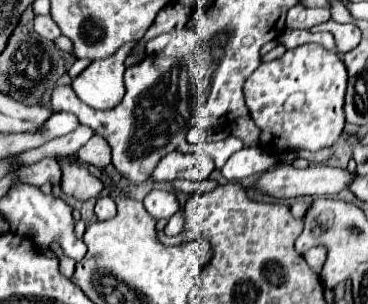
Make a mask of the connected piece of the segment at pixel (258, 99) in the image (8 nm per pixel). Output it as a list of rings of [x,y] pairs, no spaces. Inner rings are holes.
[[[302,44],[292,50],[286,50],[284,56],[272,60],[272,62],[262,62],[262,66],[252,72],[252,76],[244,84],[244,96],[246,96],[246,106],[250,110],[252,120],[256,126],[262,130],[260,134],[260,148],[268,150],[272,154],[286,152],[286,150],[320,150],[328,148],[334,144],[334,140],[342,134],[344,128],[344,92],[346,92],[346,66],[342,58],[336,52],[326,50],[324,46],[316,44]]]

